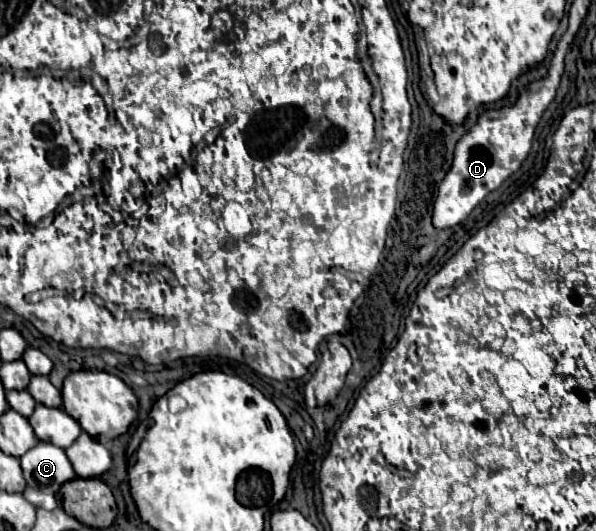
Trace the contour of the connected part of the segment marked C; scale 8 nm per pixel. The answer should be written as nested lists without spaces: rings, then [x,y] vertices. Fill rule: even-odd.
[[[38,442],[20,458],[20,462],[28,486],[40,492],[56,494],[64,482],[76,476],[64,450],[48,442]]]

